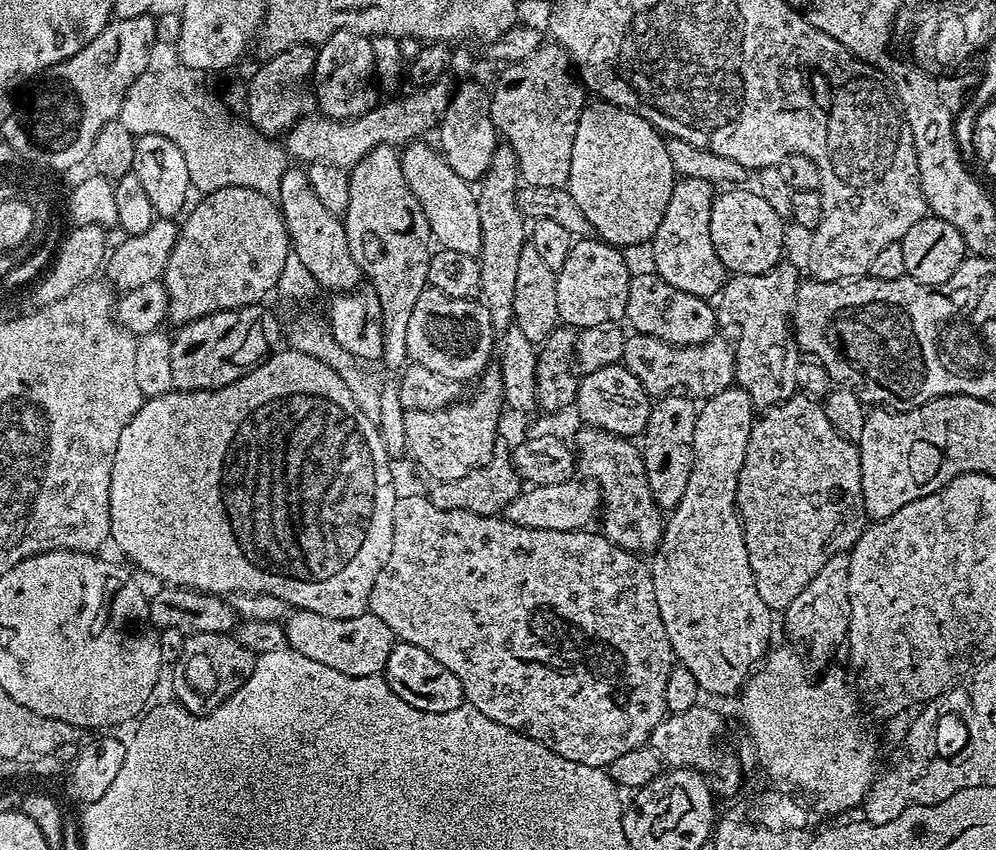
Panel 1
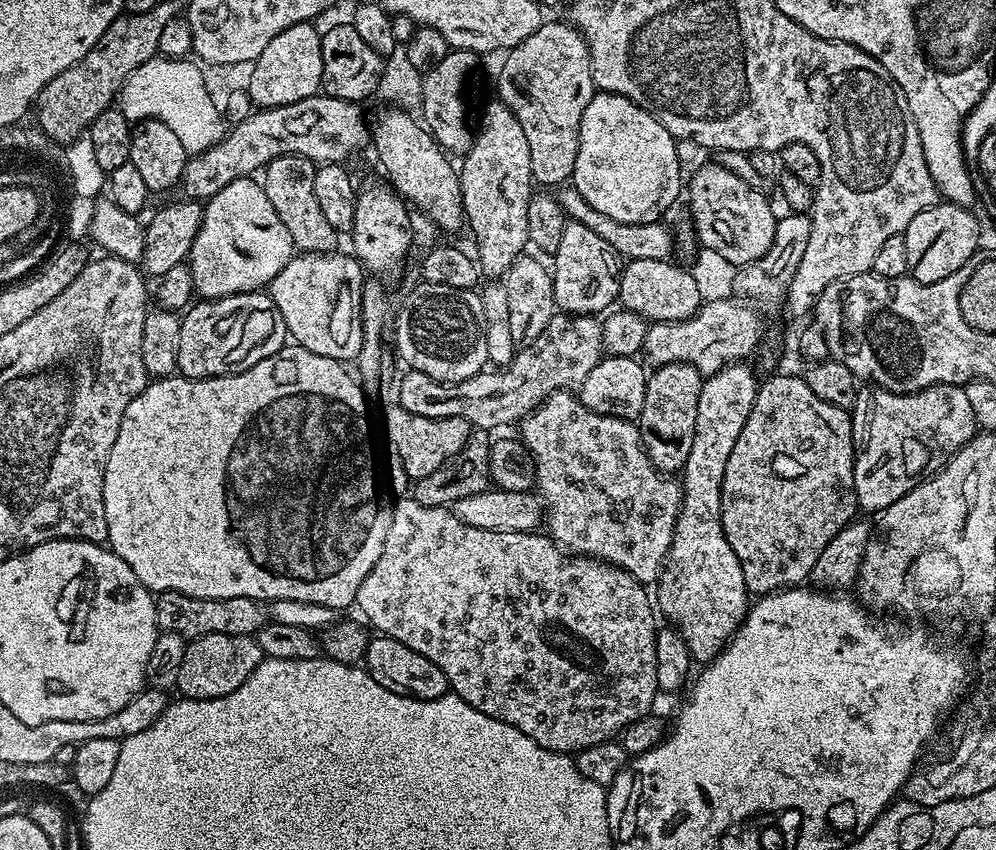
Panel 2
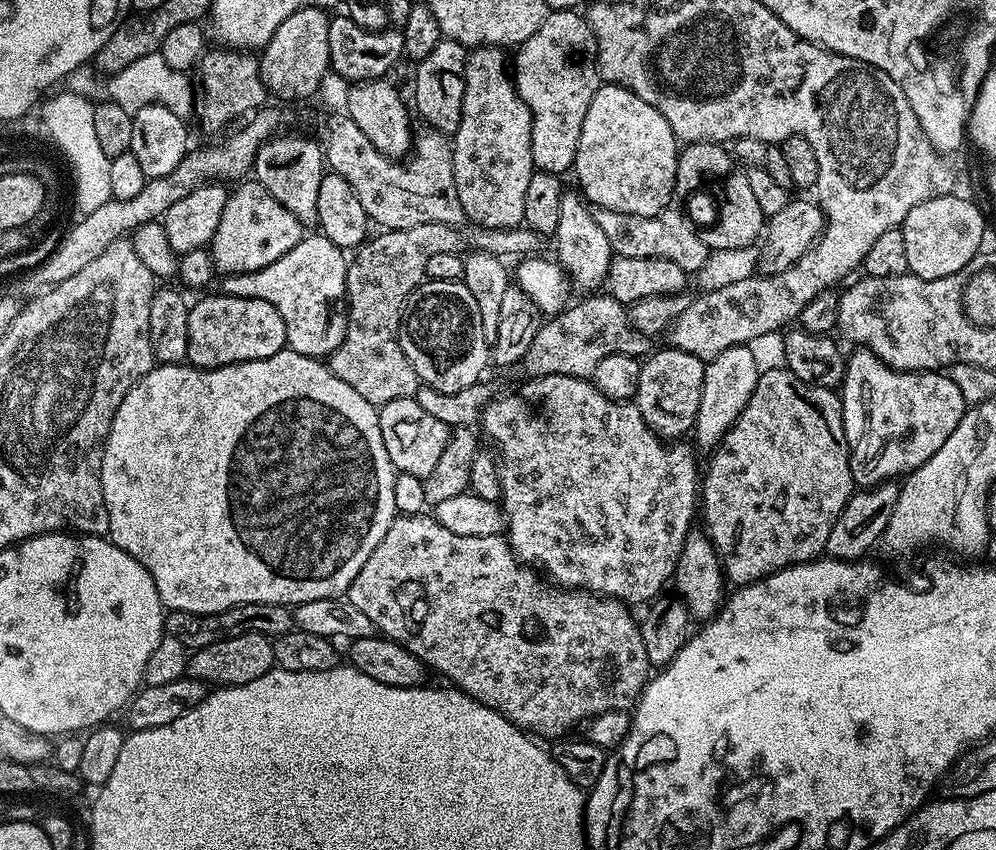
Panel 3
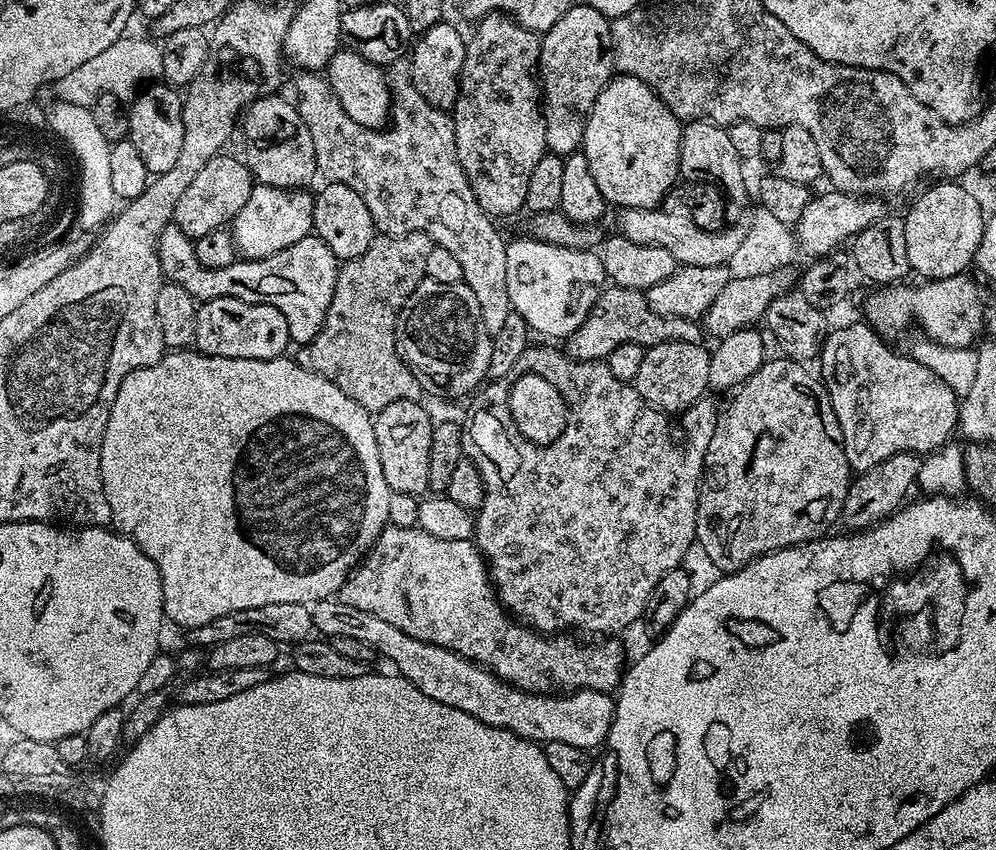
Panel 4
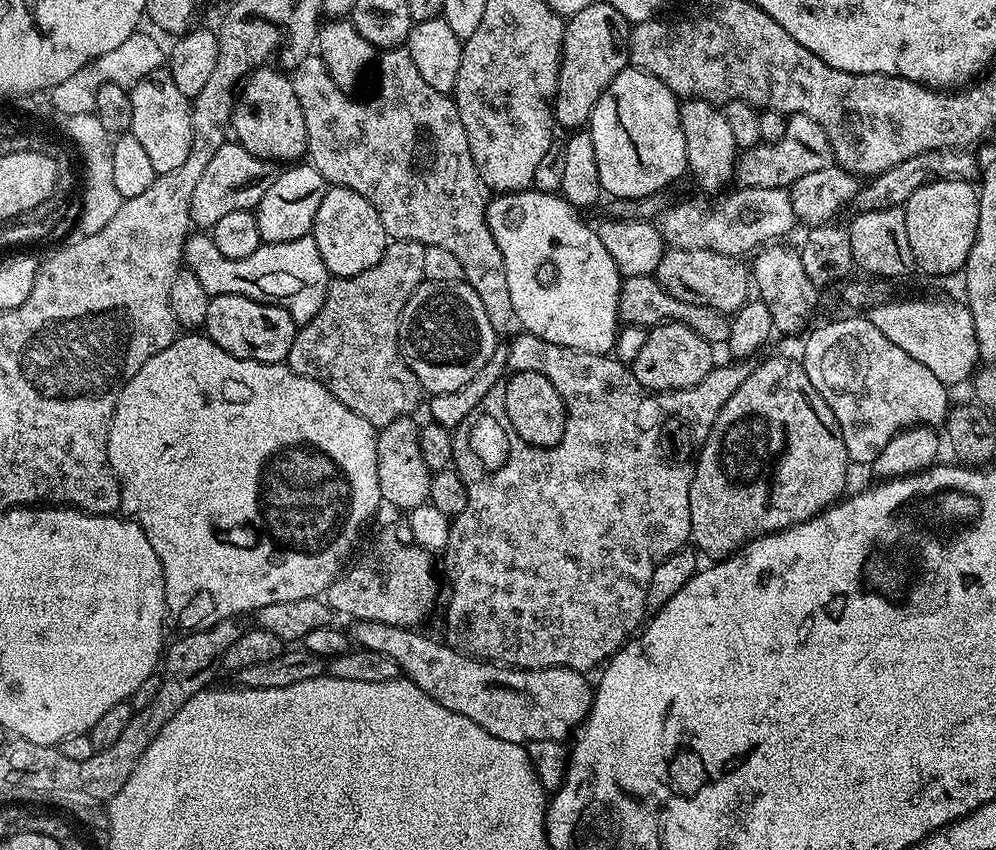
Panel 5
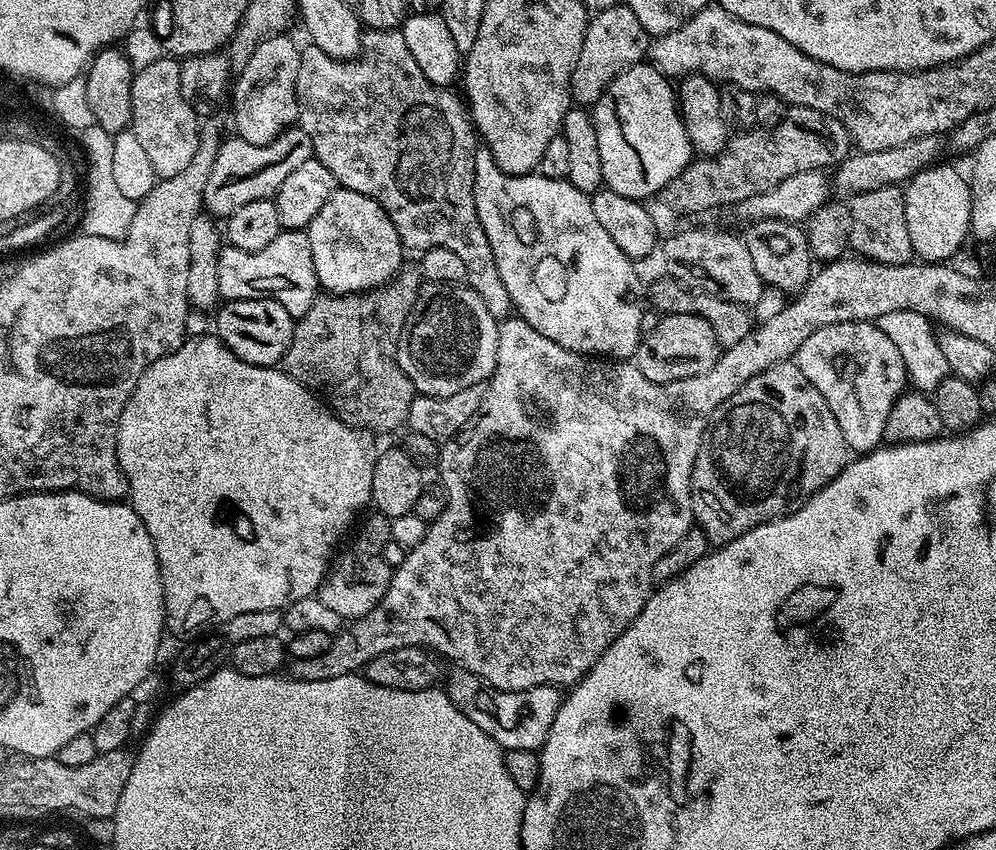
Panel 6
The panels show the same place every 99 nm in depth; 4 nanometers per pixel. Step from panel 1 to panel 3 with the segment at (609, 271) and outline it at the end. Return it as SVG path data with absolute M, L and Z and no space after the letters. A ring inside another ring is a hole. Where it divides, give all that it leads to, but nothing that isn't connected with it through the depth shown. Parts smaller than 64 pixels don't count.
M576 190L565 191L558 226L554 233L555 259L568 273L568 279L577 289L585 288L588 294L595 293L596 288L608 279L608 271L614 259L614 245L606 233L594 222L594 214L587 200ZM556 239L556 240L555 240Z

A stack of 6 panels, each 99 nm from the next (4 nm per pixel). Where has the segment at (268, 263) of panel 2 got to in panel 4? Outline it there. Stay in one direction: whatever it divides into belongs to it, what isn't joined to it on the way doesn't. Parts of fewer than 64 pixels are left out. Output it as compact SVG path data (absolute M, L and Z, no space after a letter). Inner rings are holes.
M257 183L246 206L238 210L230 225L237 253L246 260L266 258L270 254L278 254L278 250L286 250L286 246L294 246L294 242L309 236L313 231L313 199L313 193L308 193L304 188L279 188Z

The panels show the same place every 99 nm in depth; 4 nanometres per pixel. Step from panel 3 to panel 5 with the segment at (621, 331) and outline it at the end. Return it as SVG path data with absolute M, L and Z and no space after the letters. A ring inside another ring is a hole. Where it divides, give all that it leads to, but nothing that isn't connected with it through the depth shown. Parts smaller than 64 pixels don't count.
M655 275L623 277L620 286L620 319L624 324L646 329L665 322L690 326L694 334L706 338L706 342L713 346L727 345L730 338L730 320L725 313L710 306L694 306L694 302L682 302L682 298L674 298L674 294L670 294L656 281Z

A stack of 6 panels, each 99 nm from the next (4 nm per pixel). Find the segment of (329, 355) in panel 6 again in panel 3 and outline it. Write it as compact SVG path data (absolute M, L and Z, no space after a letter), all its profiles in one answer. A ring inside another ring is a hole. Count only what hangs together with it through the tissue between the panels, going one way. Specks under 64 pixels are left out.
M426 222L409 228L394 228L381 231L381 236L373 235L365 239L354 255L348 260L348 273L346 274L346 334L342 342L332 355L327 357L328 369L346 386L358 390L366 402L377 406L386 402L394 402L394 398L415 397L416 392L422 387L420 379L416 376L414 366L406 358L406 354L400 345L400 321L404 305L408 303L408 295L419 288L426 279L426 262L430 262L433 254L460 254L465 251L464 236L459 227L451 224L439 224L438 222Z

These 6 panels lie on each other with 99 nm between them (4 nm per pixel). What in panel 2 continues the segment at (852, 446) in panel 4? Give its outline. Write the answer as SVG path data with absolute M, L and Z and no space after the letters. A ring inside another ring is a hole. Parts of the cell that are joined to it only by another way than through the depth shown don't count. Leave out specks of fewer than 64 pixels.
M935 384L917 392L887 392L873 387L868 396L868 437L859 445L854 462L854 490L856 502L873 514L885 512L898 498L910 494L924 480L939 472L948 459L961 446L971 440L978 431L976 415L970 410L970 398L966 398L959 384Z

